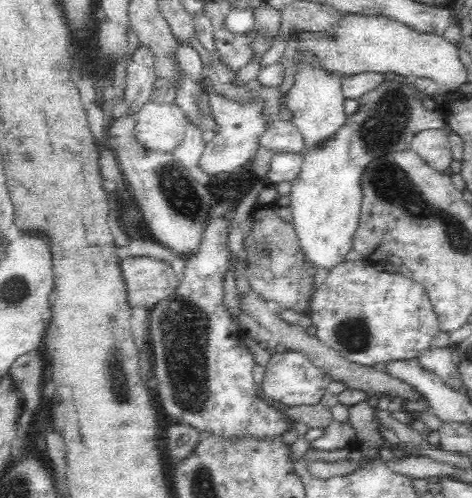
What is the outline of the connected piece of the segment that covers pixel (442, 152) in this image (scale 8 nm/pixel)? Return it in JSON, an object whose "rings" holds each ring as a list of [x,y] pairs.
{"rings":[[[441,128],[420,130],[413,136],[411,147],[422,157],[428,167],[435,168],[441,173],[450,171],[450,164],[454,162],[450,151],[450,138],[442,132]]]}

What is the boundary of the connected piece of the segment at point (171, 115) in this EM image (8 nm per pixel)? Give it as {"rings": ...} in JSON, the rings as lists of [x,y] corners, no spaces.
{"rings":[[[144,102],[137,112],[134,136],[148,150],[171,153],[185,135],[185,114],[176,103]]]}

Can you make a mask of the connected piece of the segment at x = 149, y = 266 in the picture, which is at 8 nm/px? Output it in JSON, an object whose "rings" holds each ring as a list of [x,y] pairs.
{"rings":[[[134,257],[122,259],[121,263],[132,306],[146,303],[152,308],[159,300],[170,297],[182,281],[179,267],[163,260]]]}

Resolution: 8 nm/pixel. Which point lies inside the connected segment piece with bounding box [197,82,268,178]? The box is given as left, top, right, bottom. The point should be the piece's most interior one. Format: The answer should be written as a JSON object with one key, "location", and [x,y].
{"location":[230,149]}

